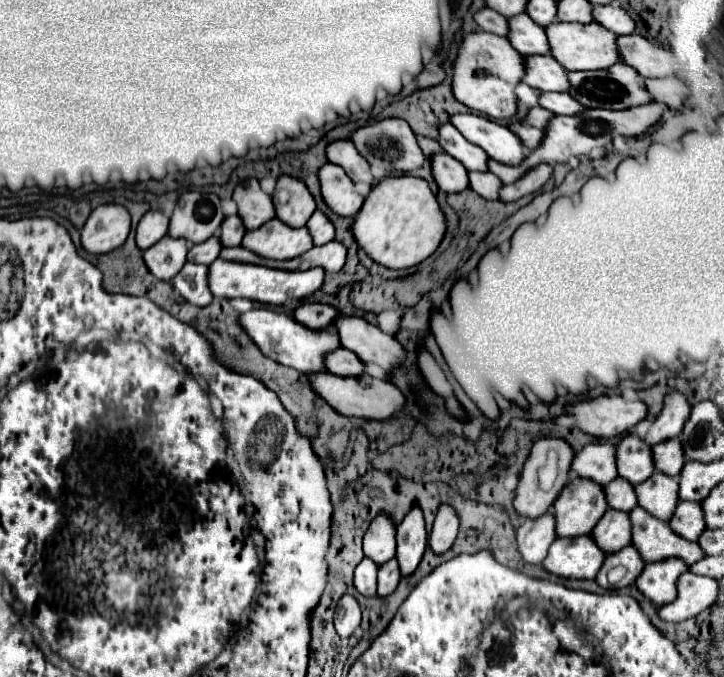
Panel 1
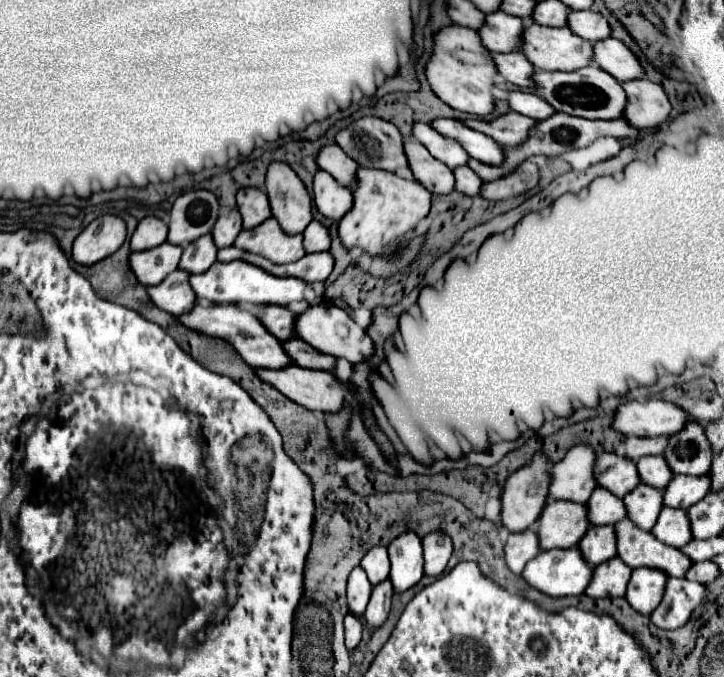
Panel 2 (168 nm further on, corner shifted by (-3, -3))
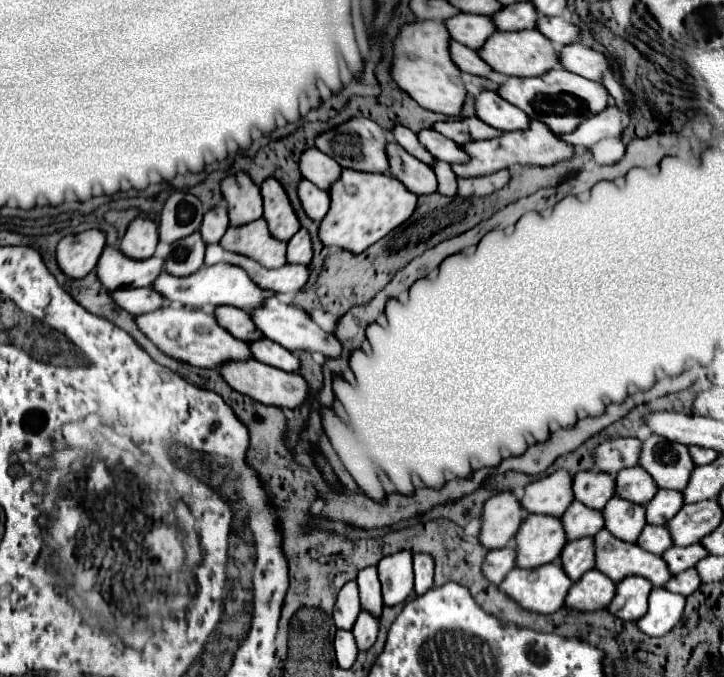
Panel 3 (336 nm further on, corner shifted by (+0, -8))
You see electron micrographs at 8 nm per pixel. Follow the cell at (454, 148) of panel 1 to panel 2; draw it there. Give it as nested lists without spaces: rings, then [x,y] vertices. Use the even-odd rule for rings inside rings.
[[[414,123],[412,127],[414,137],[430,151],[430,155],[438,161],[442,161],[444,165],[448,165],[450,169],[466,165],[468,163],[468,153],[454,141],[448,137],[438,135],[430,125],[426,123]]]

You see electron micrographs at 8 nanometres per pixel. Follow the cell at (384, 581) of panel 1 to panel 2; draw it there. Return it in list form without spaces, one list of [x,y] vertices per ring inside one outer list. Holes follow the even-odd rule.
[[[382,581],[378,587],[372,589],[372,597],[368,601],[368,607],[364,611],[364,621],[370,627],[380,627],[388,613],[390,613],[390,599],[392,599],[392,585],[390,581]]]

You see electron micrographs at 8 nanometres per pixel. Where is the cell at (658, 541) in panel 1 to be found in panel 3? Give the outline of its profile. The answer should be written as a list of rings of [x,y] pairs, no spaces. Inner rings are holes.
[[[607,528],[595,536],[595,568],[611,576],[613,582],[621,582],[627,576],[637,575],[653,582],[653,586],[665,586],[673,576],[667,562],[661,556],[645,552],[639,544],[623,542]]]

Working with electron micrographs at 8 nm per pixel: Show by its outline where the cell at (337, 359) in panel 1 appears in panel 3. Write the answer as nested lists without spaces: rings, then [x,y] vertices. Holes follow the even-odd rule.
[[[263,338],[259,342],[251,342],[251,348],[255,352],[255,360],[259,360],[263,364],[275,366],[285,372],[299,372],[299,368],[301,368],[301,360],[293,352],[289,352],[287,348],[283,348],[281,344],[277,344],[273,340]]]

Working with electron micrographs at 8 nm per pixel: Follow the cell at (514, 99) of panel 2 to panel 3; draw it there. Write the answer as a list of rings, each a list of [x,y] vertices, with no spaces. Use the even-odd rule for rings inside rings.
[[[481,92],[477,96],[477,118],[501,132],[525,130],[531,122],[521,108],[507,104],[507,100],[503,100],[497,92]]]

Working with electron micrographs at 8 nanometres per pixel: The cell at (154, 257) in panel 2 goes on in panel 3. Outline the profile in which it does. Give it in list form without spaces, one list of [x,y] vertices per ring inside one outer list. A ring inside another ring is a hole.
[[[105,248],[99,258],[97,272],[99,280],[107,290],[123,290],[123,288],[143,288],[151,286],[157,276],[163,272],[163,258],[151,256],[147,260],[133,260],[121,254],[117,248]]]

